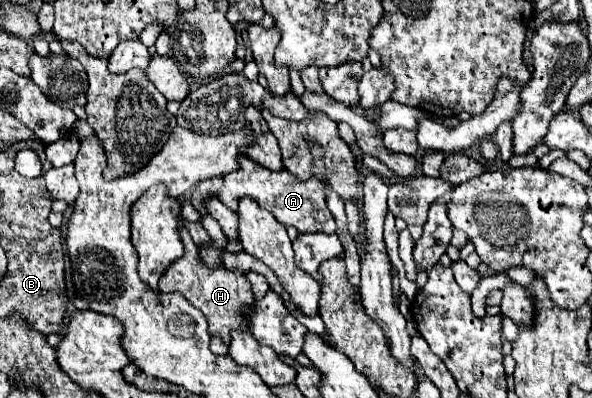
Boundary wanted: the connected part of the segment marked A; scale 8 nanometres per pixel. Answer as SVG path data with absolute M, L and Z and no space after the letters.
M242 157L240 169L224 175L224 185L218 193L218 199L232 211L238 209L240 197L256 199L258 205L262 209L270 211L272 215L276 215L276 219L282 225L294 225L300 233L316 233L316 231L334 233L336 231L334 217L326 207L326 187L316 177L310 177L306 181L298 181L298 177L294 177L286 169L270 171L270 169L262 167L260 163L252 161L250 157Z

